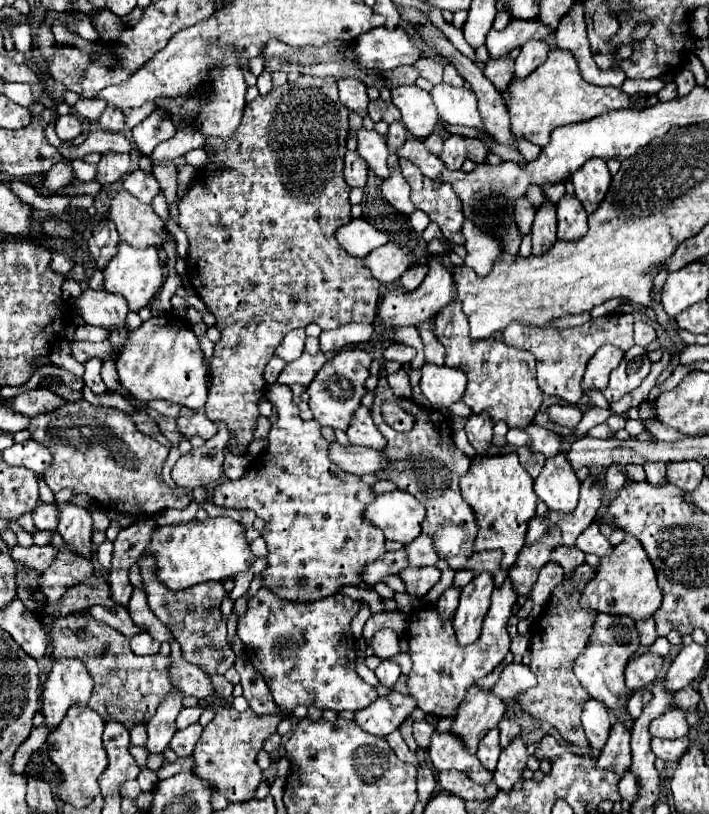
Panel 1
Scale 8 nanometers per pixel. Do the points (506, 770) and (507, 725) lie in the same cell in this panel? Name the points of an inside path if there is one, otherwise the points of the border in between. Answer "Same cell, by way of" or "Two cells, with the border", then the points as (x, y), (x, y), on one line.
Two cells, with the border (503, 749), (507, 748), (516, 738), (520, 737)

